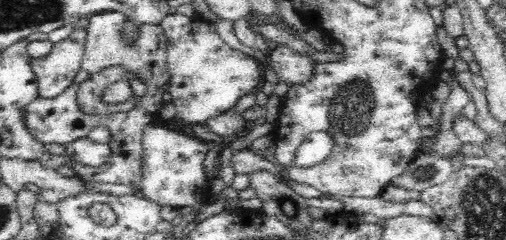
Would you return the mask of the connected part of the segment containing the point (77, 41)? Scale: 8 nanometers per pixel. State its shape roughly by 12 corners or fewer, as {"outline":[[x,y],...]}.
{"outline":[[85,28],[29,56],[39,97],[55,98],[81,68]]}

